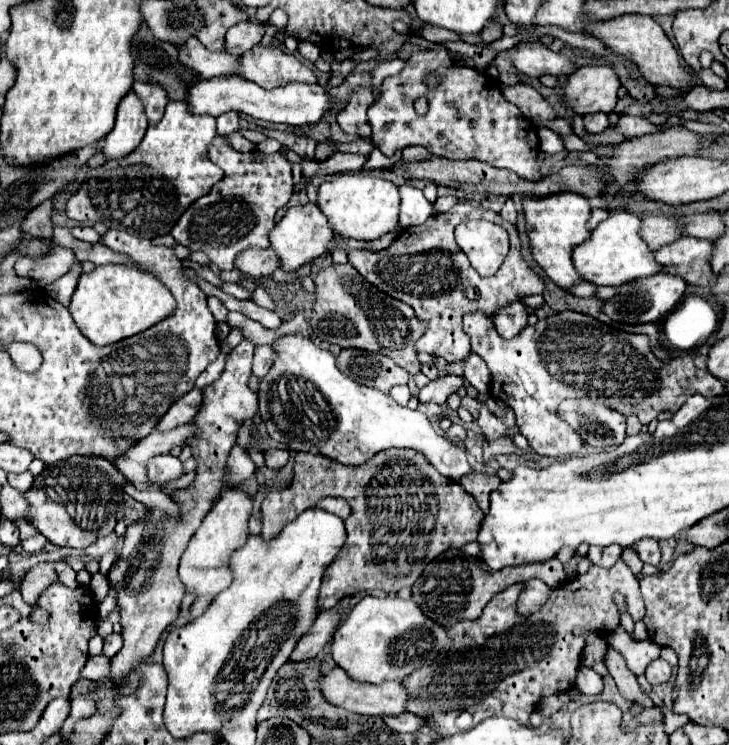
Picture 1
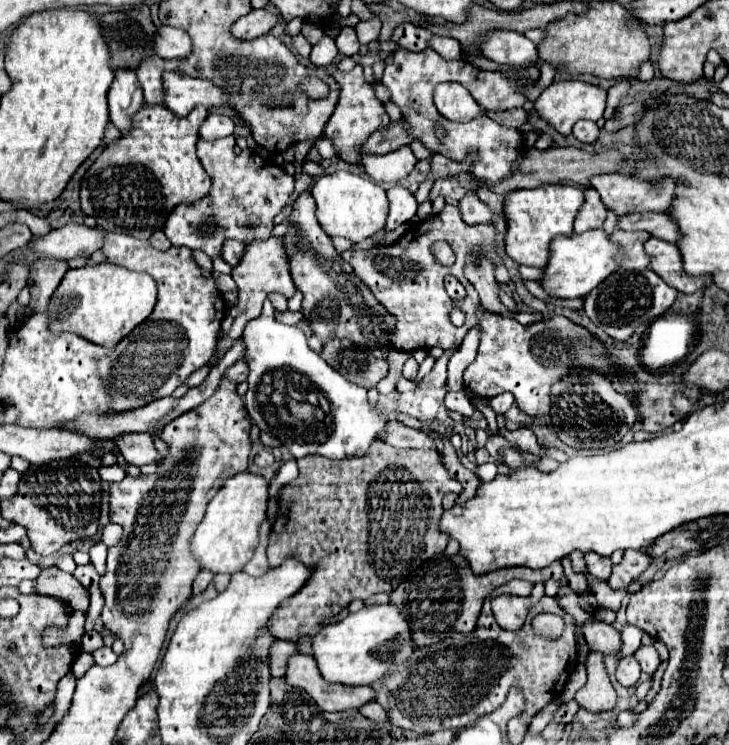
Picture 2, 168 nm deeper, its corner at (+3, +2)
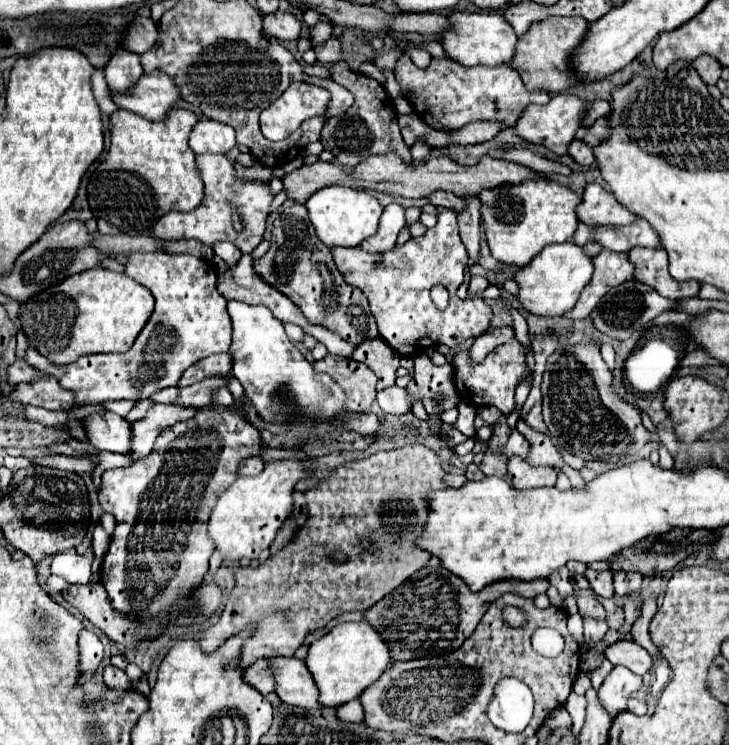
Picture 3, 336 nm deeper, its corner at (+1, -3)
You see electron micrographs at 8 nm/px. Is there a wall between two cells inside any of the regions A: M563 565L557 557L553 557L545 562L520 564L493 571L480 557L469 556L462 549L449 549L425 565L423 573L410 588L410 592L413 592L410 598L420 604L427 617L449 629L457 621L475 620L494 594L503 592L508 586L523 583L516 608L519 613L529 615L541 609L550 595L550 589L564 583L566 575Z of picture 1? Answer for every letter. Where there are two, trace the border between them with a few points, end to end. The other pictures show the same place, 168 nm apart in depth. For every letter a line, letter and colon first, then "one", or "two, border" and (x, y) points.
A: two, border (523, 583), (531, 578), (540, 578), (550, 588)

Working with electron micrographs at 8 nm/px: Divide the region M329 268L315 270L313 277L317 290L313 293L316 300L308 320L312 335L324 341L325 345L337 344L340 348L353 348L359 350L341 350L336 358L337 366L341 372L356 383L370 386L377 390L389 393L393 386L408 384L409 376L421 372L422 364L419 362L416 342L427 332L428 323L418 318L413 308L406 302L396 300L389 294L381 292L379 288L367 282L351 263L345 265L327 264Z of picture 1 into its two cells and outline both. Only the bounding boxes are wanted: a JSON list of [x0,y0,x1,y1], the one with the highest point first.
[[308,263,428,375],[336,350,408,393]]

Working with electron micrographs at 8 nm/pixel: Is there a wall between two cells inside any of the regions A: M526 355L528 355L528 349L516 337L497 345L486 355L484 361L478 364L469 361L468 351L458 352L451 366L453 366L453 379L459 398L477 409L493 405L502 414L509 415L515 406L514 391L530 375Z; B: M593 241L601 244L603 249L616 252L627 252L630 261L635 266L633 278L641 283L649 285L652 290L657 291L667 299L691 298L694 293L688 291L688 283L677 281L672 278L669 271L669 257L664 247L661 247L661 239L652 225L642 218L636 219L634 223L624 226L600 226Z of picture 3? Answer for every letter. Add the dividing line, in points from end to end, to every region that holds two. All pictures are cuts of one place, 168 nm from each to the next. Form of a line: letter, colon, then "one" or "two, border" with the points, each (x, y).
A: one
B: two, border (660, 247), (636, 245), (627, 252)

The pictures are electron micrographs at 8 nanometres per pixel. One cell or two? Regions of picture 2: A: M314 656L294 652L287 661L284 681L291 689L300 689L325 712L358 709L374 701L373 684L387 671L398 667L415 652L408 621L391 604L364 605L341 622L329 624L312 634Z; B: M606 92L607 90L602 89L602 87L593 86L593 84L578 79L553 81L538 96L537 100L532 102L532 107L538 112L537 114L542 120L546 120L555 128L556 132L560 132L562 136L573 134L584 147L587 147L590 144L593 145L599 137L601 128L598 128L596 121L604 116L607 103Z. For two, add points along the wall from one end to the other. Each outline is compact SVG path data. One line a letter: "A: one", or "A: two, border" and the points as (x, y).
A: two, border (313, 656), (319, 673), (327, 682), (344, 685), (368, 685)
B: two, border (595, 121), (580, 119), (572, 127), (572, 133)

